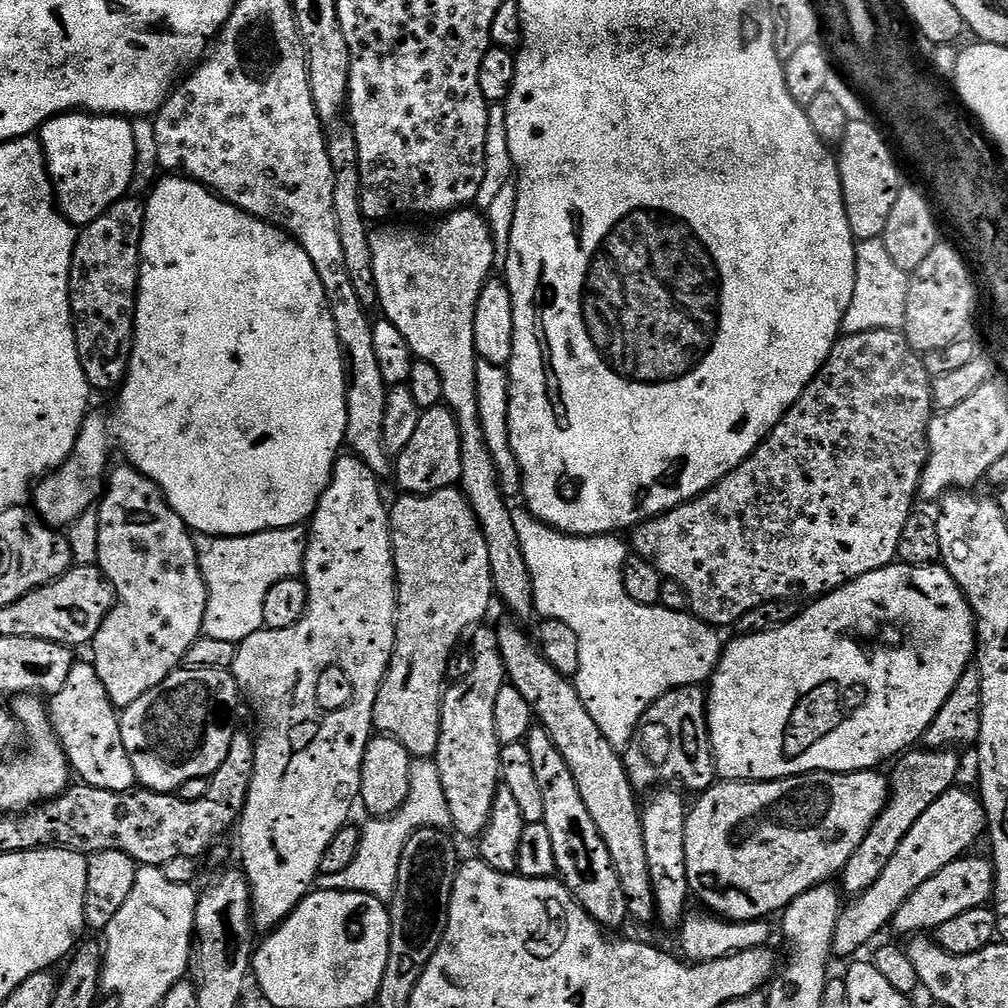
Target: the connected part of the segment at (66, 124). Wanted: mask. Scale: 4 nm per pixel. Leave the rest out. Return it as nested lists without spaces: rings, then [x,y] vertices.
[[[73,110],[53,116],[38,130],[60,213],[73,226],[94,222],[115,200],[129,195],[135,168],[132,123],[131,119],[122,116]]]

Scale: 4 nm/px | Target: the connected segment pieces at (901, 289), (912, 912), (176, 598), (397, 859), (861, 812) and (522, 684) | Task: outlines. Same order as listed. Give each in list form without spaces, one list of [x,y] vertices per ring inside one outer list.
[[[883,239],[859,241],[856,245],[854,298],[850,298],[850,306],[844,315],[843,335],[862,334],[870,330],[901,331],[906,322],[909,283],[909,273],[898,270],[898,265],[886,251]]]
[[[969,854],[950,862],[950,866],[942,866],[930,882],[922,882],[902,906],[898,906],[898,914],[894,914],[890,925],[891,931],[900,936],[911,937],[913,934],[928,934],[942,922],[950,922],[950,918],[958,918],[958,914],[966,914],[966,910],[983,908],[993,899],[996,890],[996,873],[991,859],[984,860],[977,854]]]
[[[113,467],[107,473],[106,487],[103,489],[102,499],[98,504],[98,509],[100,508],[100,529],[96,532],[96,557],[94,557],[94,560],[100,571],[104,573],[104,577],[111,582],[113,590],[116,591],[116,602],[112,605],[110,614],[102,622],[98,634],[90,645],[90,651],[92,651],[91,663],[96,665],[98,678],[102,678],[102,686],[106,686],[106,694],[110,694],[110,702],[117,710],[123,710],[134,702],[138,702],[138,698],[142,698],[142,694],[154,690],[154,686],[161,684],[171,672],[176,671],[184,664],[186,650],[190,650],[190,646],[204,631],[204,615],[206,614],[206,602],[208,601],[206,582],[202,578],[202,570],[198,566],[196,542],[188,525],[184,524],[178,513],[169,506],[167,498],[164,497],[164,493],[161,492],[155,482],[143,476],[137,468],[123,467],[116,469]]]
[[[420,758],[415,761],[410,770],[410,794],[408,801],[392,816],[383,818],[372,818],[367,821],[368,825],[363,825],[360,833],[360,842],[358,844],[358,855],[354,862],[342,874],[330,874],[329,876],[320,876],[318,880],[321,889],[329,888],[339,892],[368,892],[371,896],[376,896],[379,900],[391,901],[393,894],[396,893],[396,883],[398,882],[398,866],[402,862],[402,850],[406,850],[406,842],[420,828],[438,828],[448,830],[452,828],[452,819],[450,818],[450,806],[446,806],[446,794],[442,790],[442,778],[438,774],[438,766],[435,759]]]
[[[876,770],[866,772],[808,772],[805,776],[788,776],[784,780],[762,780],[759,782],[717,782],[705,792],[699,793],[695,797],[696,805],[693,803],[688,809],[686,818],[686,874],[688,875],[688,887],[691,895],[696,896],[708,908],[713,908],[717,917],[725,921],[745,922],[763,921],[771,917],[771,912],[775,914],[783,913],[784,907],[794,898],[798,898],[803,892],[808,892],[816,884],[822,884],[839,877],[846,862],[862,846],[862,838],[874,826],[878,814],[888,801],[890,791],[890,780],[887,775],[879,776],[881,773]]]
[[[516,624],[499,625],[496,628],[498,646],[502,650],[502,662],[507,683],[513,684],[530,702],[532,715],[550,734],[554,746],[558,746],[558,754],[566,758],[566,766],[570,766],[570,774],[574,774],[574,782],[578,782],[578,794],[582,794],[582,802],[586,802],[586,810],[590,810],[590,818],[594,818],[594,826],[598,826],[598,834],[602,834],[602,842],[606,842],[606,850],[610,850],[610,862],[614,862],[614,870],[618,870],[618,882],[622,882],[622,894],[626,894],[628,915],[633,921],[653,923],[656,920],[656,899],[654,886],[650,882],[650,865],[646,858],[646,838],[642,838],[641,801],[636,801],[637,789],[632,787],[626,774],[623,755],[610,742],[606,742],[606,734],[598,730],[594,718],[590,718],[590,710],[582,702],[575,683],[569,677],[558,674],[550,662],[540,653],[539,647]]]

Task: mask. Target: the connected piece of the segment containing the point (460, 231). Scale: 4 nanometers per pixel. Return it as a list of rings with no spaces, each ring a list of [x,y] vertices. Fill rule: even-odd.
[[[475,207],[457,208],[455,212],[449,212],[437,219],[433,228],[428,228],[423,232],[420,228],[388,228],[392,226],[384,226],[381,232],[378,230],[372,232],[372,261],[374,262],[374,278],[376,279],[376,289],[378,290],[378,304],[382,309],[383,315],[390,323],[398,328],[399,333],[409,344],[409,349],[413,357],[418,360],[430,362],[430,366],[434,366],[434,370],[438,370],[438,374],[442,374],[442,390],[444,391],[444,404],[456,416],[456,421],[460,427],[462,434],[462,474],[460,475],[459,489],[463,492],[465,498],[470,502],[470,506],[474,510],[474,514],[480,523],[480,529],[484,531],[486,538],[486,551],[490,554],[490,570],[492,571],[492,587],[495,595],[504,599],[504,604],[516,616],[533,615],[534,605],[532,603],[532,583],[530,582],[530,570],[526,566],[526,558],[522,554],[522,542],[518,542],[518,530],[514,530],[514,518],[512,517],[513,509],[508,508],[509,501],[502,494],[500,483],[498,482],[498,474],[494,462],[490,458],[490,450],[486,446],[486,438],[482,430],[482,422],[478,418],[478,390],[476,389],[476,347],[474,346],[474,310],[478,306],[478,298],[482,294],[484,284],[493,275],[492,267],[498,264],[496,258],[496,247],[492,241],[492,231],[488,225],[487,219]]]

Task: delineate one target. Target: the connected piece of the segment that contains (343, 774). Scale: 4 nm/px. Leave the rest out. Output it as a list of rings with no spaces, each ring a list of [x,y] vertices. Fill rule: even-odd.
[[[341,454],[336,457],[336,467],[332,470],[332,478],[328,481],[328,489],[320,496],[320,504],[312,513],[310,531],[308,532],[308,549],[304,552],[304,570],[302,579],[308,586],[308,609],[306,614],[294,626],[275,630],[261,630],[250,634],[250,638],[242,641],[236,649],[236,657],[231,666],[231,673],[240,688],[241,697],[256,711],[256,720],[260,723],[260,736],[255,737],[256,761],[254,762],[254,778],[250,782],[248,801],[238,821],[240,832],[240,860],[242,871],[252,891],[252,923],[261,933],[267,934],[280,927],[286,917],[296,909],[305,896],[313,891],[320,876],[322,854],[326,854],[326,846],[349,823],[352,807],[357,807],[360,798],[360,771],[362,758],[366,754],[368,741],[374,735],[372,715],[374,702],[378,698],[378,690],[388,673],[388,663],[392,660],[392,651],[396,641],[396,567],[392,553],[392,528],[388,525],[389,505],[384,505],[384,496],[380,493],[378,477],[371,472],[358,457]]]

